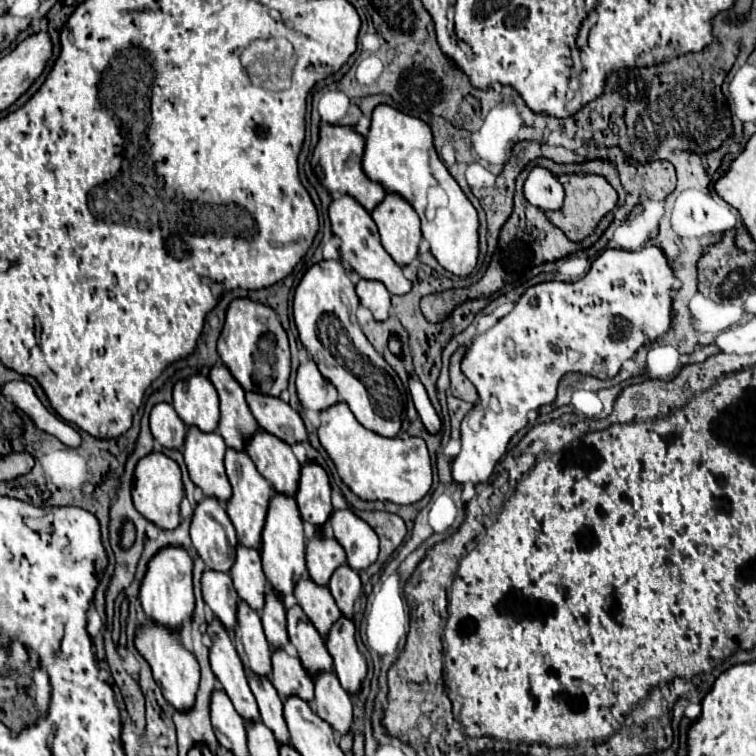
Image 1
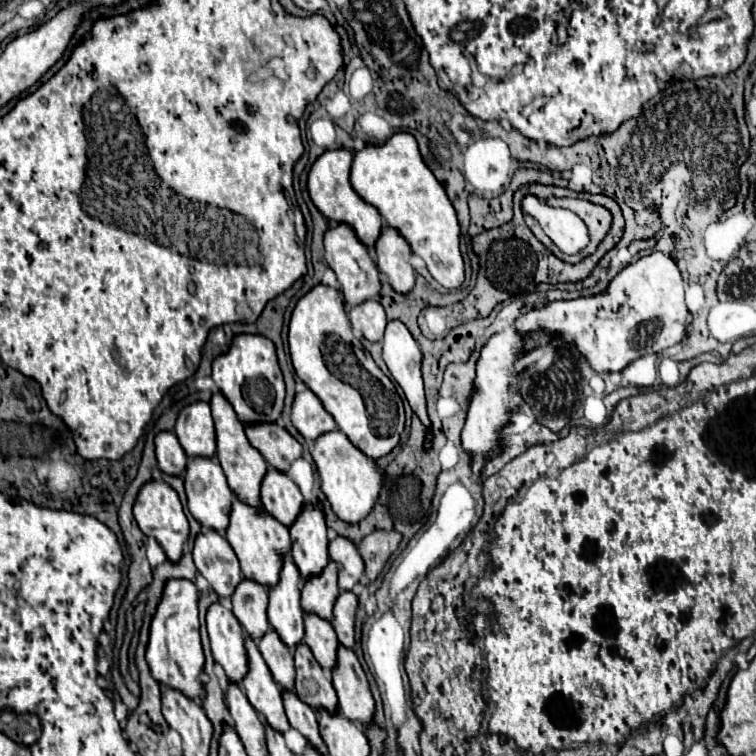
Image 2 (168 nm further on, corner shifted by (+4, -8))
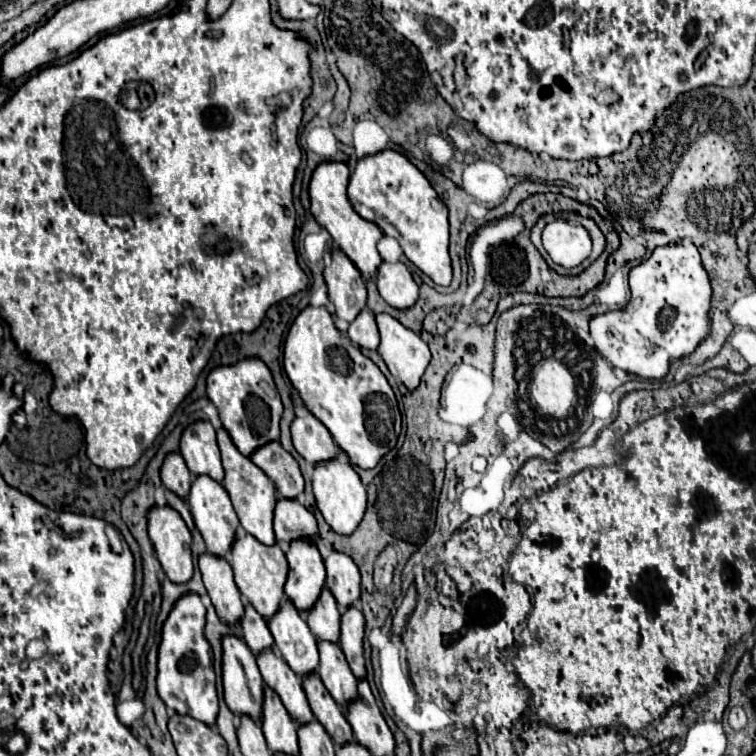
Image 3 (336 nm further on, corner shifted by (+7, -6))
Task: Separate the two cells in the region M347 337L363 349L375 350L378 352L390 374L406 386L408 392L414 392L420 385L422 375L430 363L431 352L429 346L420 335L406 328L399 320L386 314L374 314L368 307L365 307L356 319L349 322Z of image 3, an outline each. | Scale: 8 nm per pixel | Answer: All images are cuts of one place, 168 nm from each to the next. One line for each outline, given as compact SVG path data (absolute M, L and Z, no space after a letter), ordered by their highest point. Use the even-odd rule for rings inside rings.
M365 307L356 319L349 322L347 337L357 344L357 347L377 351L379 345L379 331L376 323L376 315L368 307Z
M386 313L377 314L376 323L379 331L378 354L386 363L390 374L406 386L405 389L408 392L414 392L420 385L420 378L422 378L428 363L430 363L431 352L429 346L425 344L420 335L413 330L409 330L399 320Z

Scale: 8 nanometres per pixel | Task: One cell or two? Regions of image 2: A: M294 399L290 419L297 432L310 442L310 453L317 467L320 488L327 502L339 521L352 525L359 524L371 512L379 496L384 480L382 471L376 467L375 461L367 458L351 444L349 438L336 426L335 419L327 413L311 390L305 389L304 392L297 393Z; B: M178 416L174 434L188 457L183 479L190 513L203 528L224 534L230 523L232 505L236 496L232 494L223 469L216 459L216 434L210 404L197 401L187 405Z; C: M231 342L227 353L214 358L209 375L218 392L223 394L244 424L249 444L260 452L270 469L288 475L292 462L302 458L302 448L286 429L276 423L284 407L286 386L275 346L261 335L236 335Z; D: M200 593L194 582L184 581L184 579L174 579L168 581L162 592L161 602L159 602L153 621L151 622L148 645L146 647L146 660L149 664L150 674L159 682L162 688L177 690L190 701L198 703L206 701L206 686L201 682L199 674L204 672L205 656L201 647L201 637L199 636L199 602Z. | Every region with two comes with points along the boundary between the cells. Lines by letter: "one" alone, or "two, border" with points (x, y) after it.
A: two, border (338, 429), (324, 433), (310, 442)
B: two, border (215, 457), (201, 456), (188, 459)
C: two, border (275, 423), (249, 424), (245, 427)
D: one

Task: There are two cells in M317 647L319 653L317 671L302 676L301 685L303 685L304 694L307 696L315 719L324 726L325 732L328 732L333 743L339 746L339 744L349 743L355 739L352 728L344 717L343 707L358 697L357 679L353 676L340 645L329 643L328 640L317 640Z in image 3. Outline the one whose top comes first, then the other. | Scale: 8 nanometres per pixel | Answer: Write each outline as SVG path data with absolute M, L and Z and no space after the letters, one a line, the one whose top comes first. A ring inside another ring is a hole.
M317 640L317 647L319 653L317 674L320 675L324 687L334 701L345 707L359 695L356 676L353 676L340 645L329 643L328 640Z
M317 671L302 676L301 685L303 685L312 714L324 726L325 732L328 732L333 743L339 746L355 739L352 728L344 717L343 707L334 701L332 695L329 695Z

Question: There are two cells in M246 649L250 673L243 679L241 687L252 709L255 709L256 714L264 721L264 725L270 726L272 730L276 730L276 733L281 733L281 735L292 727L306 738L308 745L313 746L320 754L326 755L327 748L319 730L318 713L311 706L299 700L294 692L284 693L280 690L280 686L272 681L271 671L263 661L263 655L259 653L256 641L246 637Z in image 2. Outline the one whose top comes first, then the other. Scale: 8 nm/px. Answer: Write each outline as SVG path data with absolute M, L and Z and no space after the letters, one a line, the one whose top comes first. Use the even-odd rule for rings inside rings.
M246 637L246 649L250 673L243 679L243 692L252 709L255 709L256 714L264 721L264 725L276 730L276 733L285 734L291 725L285 715L283 692L280 686L272 681L271 671L263 661L256 641Z
M294 692L282 693L285 715L293 729L306 738L308 745L313 746L320 754L327 754L327 748L319 730L318 713L299 700Z

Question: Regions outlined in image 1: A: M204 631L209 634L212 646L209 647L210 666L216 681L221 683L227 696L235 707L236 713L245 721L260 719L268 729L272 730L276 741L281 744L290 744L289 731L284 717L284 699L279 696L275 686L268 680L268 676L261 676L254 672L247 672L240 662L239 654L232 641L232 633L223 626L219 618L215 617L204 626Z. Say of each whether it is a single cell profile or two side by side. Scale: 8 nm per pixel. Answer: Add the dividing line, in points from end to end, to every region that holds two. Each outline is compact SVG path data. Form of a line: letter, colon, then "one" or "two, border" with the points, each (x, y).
A: two, border (247, 672), (248, 688), (254, 697), (260, 718)

